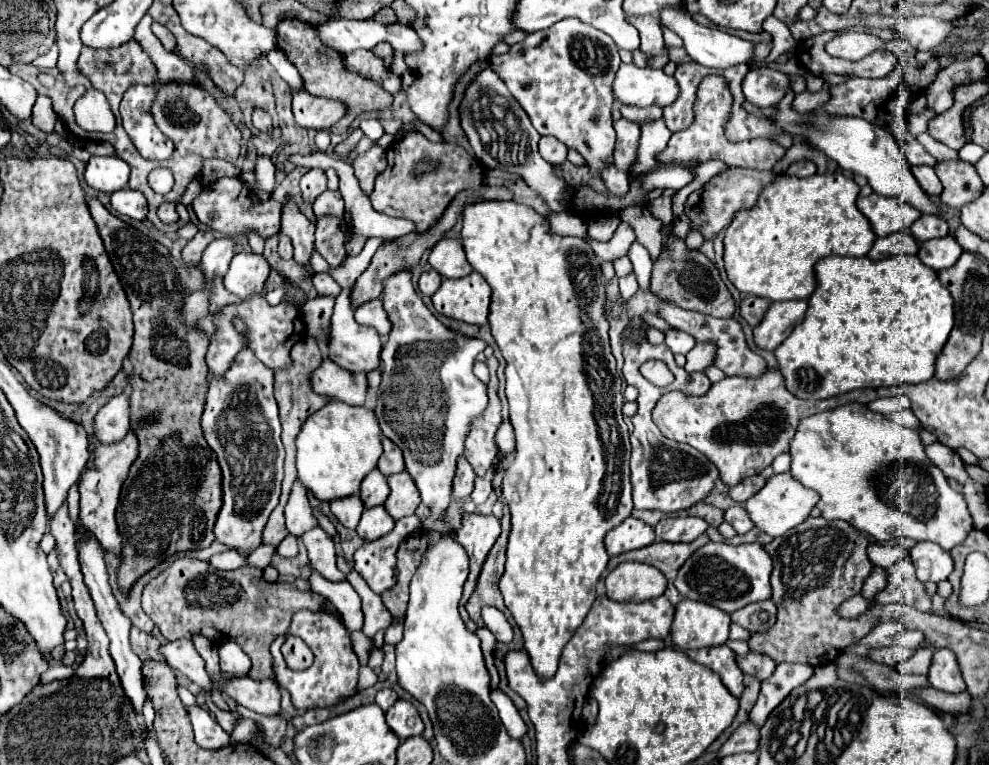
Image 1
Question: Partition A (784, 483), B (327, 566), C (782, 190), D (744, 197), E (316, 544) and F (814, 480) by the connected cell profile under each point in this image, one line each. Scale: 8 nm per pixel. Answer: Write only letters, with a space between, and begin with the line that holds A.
A
B E
C
D
F

